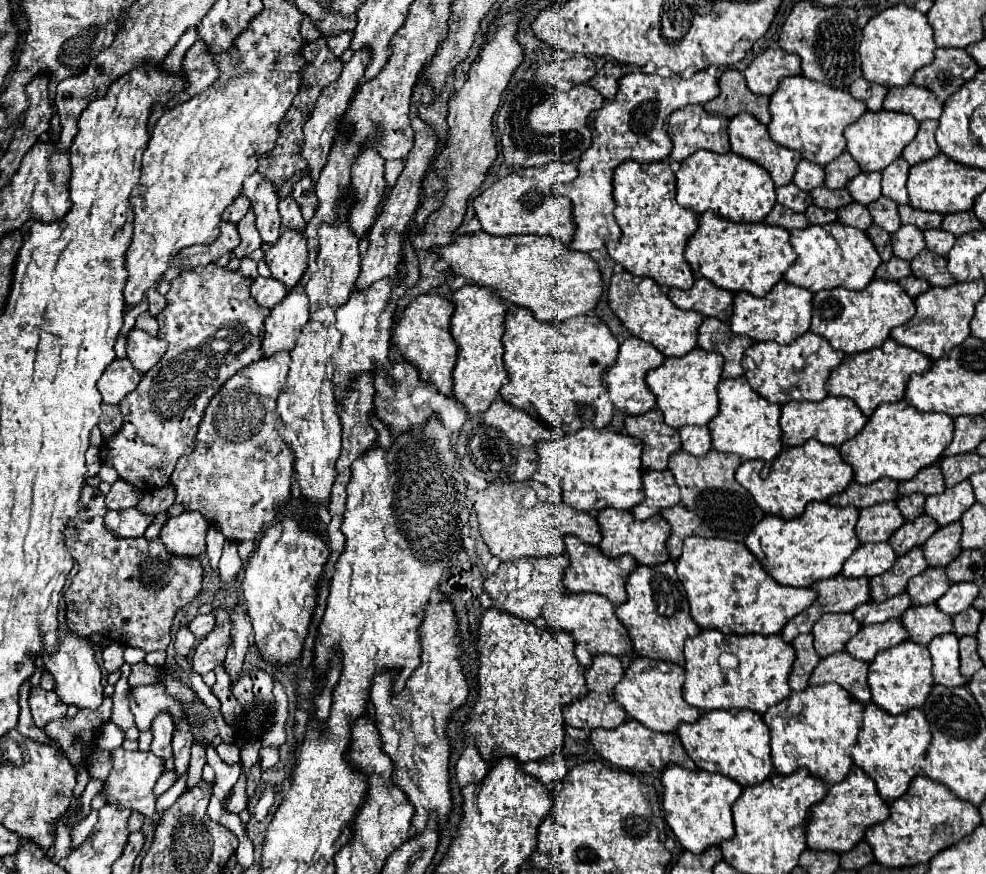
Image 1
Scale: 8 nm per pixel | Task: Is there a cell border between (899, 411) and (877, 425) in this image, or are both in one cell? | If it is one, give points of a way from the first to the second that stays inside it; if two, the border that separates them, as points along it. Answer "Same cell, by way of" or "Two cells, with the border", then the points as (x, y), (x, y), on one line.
Same cell, by way of (884, 413)

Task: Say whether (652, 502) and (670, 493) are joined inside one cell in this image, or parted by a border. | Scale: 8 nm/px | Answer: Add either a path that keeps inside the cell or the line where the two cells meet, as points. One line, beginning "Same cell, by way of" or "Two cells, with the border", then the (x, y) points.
Same cell, by way of (663, 503)

